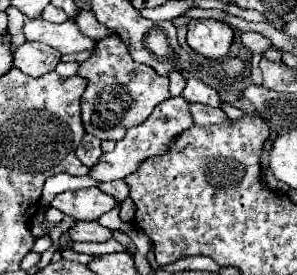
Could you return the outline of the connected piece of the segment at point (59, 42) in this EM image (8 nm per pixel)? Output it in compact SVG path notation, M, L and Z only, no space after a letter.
M34 18L34 20L24 22L22 32L24 32L26 40L36 40L36 42L48 44L62 54L72 54L72 52L82 52L82 50L94 48L94 40L84 36L76 28L76 24L72 24L72 20L68 20L64 24L52 24L42 18Z

